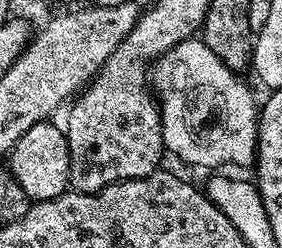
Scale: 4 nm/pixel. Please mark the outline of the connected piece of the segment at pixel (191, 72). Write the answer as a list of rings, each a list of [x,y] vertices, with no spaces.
[[[195,36],[186,38],[182,42],[177,42],[168,52],[164,52],[158,61],[152,66],[152,90],[156,95],[158,108],[162,112],[162,145],[167,151],[170,150],[182,162],[187,162],[190,166],[250,166],[253,167],[256,162],[258,152],[258,116],[260,113],[259,103],[254,103],[254,94],[250,91],[248,83],[242,79],[235,71],[228,68],[228,64],[224,60],[220,60],[220,56],[216,56],[216,52],[212,52],[212,48],[208,48],[208,44],[204,44],[201,37]]]

